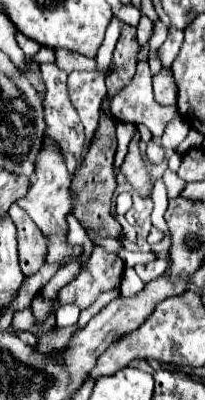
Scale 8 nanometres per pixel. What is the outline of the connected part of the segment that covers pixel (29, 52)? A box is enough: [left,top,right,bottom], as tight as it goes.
[16,33,40,61]

